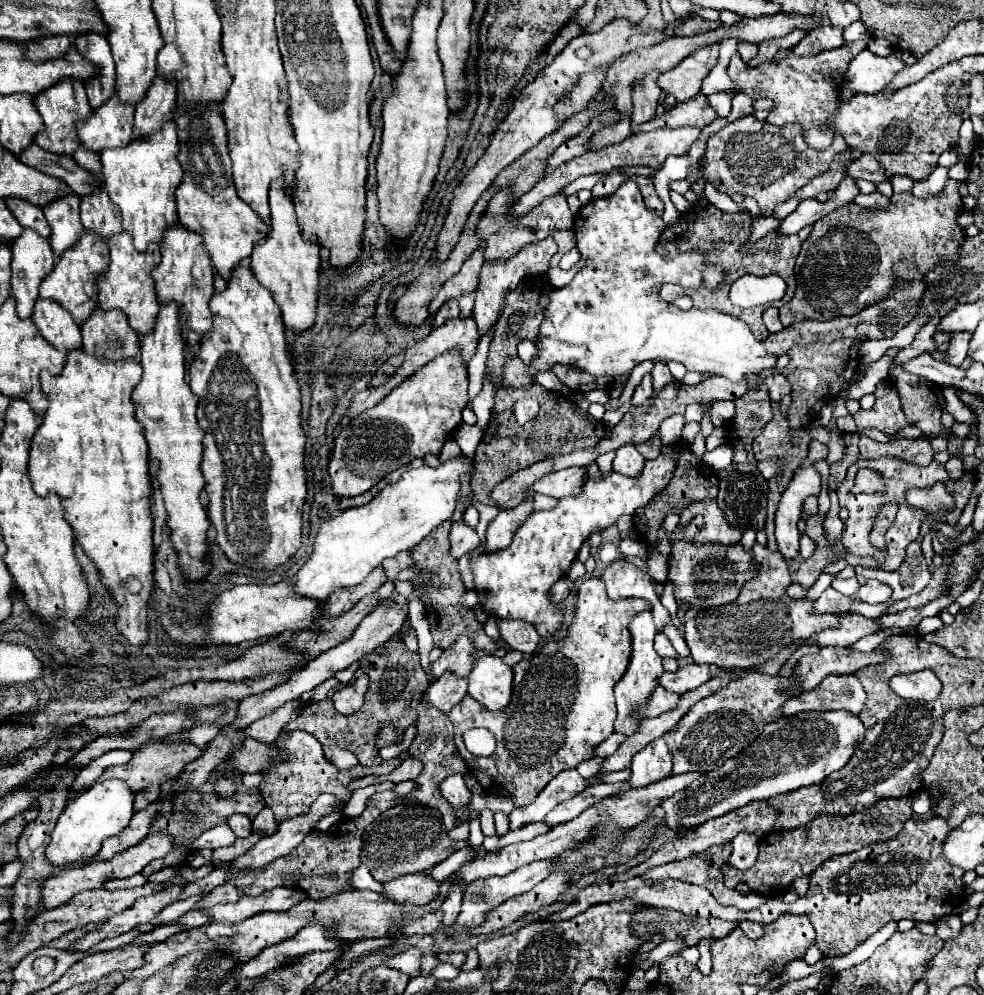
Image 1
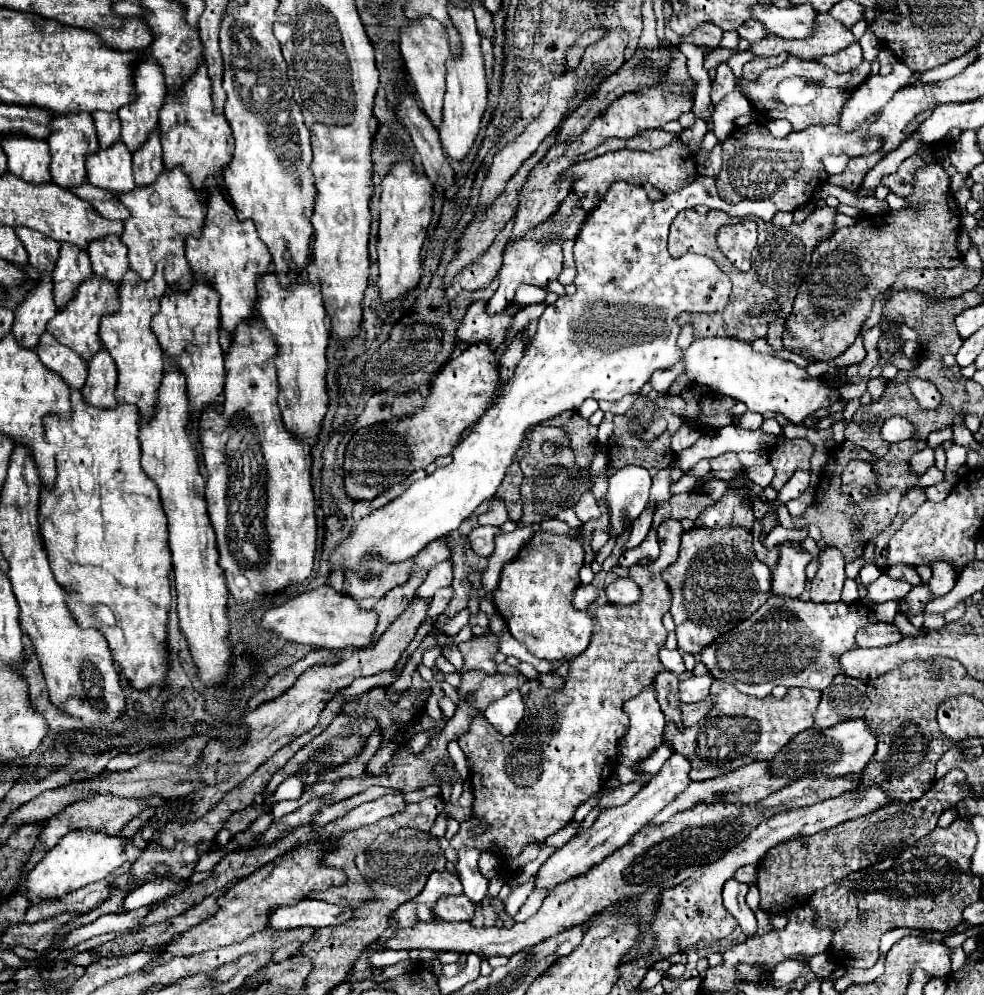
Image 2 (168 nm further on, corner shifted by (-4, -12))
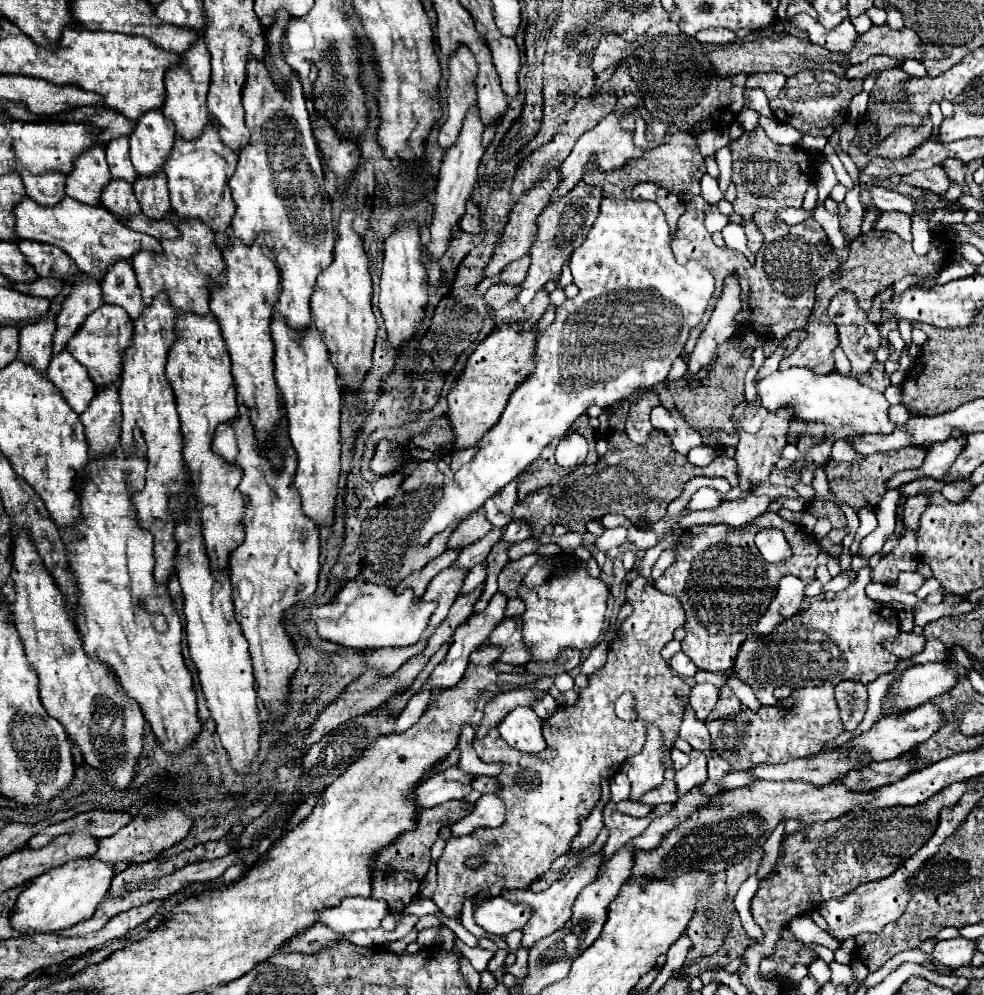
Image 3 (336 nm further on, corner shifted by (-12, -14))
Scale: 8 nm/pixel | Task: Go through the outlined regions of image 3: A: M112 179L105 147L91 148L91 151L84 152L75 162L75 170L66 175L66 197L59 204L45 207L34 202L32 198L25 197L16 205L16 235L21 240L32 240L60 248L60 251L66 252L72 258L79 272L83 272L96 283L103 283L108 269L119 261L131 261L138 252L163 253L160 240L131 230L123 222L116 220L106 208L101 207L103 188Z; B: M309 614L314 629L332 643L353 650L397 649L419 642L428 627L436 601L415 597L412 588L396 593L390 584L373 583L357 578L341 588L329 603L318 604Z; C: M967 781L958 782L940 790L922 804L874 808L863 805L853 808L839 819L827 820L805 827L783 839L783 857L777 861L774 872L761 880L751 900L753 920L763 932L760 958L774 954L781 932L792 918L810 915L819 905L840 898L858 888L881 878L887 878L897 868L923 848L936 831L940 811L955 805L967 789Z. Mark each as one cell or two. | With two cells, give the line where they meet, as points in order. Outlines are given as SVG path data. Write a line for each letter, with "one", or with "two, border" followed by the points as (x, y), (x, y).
A: two, border (66, 196), (77, 199), (82, 203), (87, 203), (90, 206), (99, 204)
B: one
C: one

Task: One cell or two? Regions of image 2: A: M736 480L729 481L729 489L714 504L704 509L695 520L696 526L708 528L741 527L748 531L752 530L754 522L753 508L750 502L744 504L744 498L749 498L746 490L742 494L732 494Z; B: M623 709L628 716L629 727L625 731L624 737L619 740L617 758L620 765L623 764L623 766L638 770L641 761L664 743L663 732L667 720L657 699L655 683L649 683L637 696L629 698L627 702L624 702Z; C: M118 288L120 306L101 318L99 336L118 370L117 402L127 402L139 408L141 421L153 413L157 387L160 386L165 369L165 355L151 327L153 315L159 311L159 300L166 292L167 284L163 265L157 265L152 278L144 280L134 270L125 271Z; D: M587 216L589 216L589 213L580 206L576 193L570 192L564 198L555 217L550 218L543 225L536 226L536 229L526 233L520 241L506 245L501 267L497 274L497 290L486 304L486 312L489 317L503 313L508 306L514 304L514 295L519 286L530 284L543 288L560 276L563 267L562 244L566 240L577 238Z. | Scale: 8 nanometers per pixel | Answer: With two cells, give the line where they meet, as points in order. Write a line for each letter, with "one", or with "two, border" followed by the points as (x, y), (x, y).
A: one
B: one
C: one
D: one

